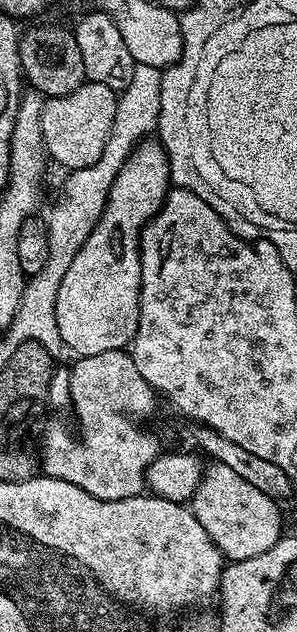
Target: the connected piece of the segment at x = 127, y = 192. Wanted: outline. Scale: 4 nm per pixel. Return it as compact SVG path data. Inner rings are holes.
M156 137L145 138L122 165L118 177L114 177L114 185L110 189L106 209L98 225L94 225L90 237L86 237L82 249L78 249L78 253L74 256L66 277L62 277L62 285L58 285L58 305L56 306L58 333L62 333L65 348L69 352L73 351L73 356L122 351L131 344L138 329L140 316L140 282L142 281L140 235L145 225L160 212L171 183L172 174L168 164L168 154Z

